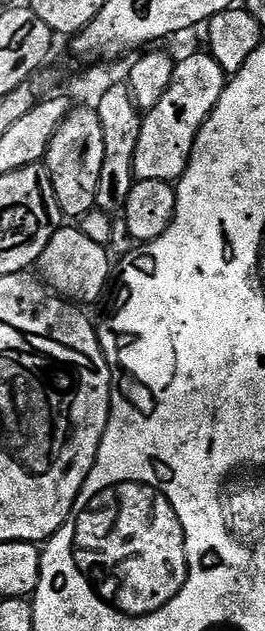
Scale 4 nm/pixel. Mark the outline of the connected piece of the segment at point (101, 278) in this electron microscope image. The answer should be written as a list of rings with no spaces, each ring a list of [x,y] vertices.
[[[60,227],[56,235],[50,237],[38,260],[39,274],[43,282],[53,291],[78,305],[94,303],[102,295],[110,277],[109,252],[103,245],[95,243],[81,228]]]

